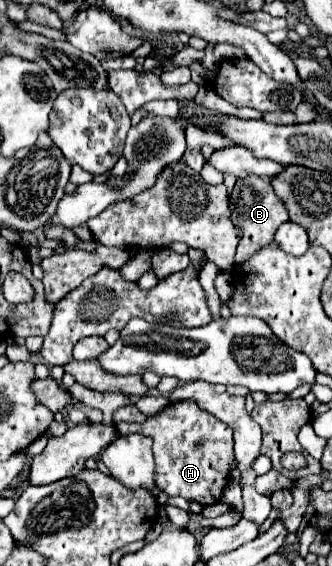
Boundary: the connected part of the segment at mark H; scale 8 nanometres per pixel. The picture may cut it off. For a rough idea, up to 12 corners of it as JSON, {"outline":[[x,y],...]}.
{"outline":[[183,400],[119,434],[155,440],[155,484],[217,504],[231,428]]}

